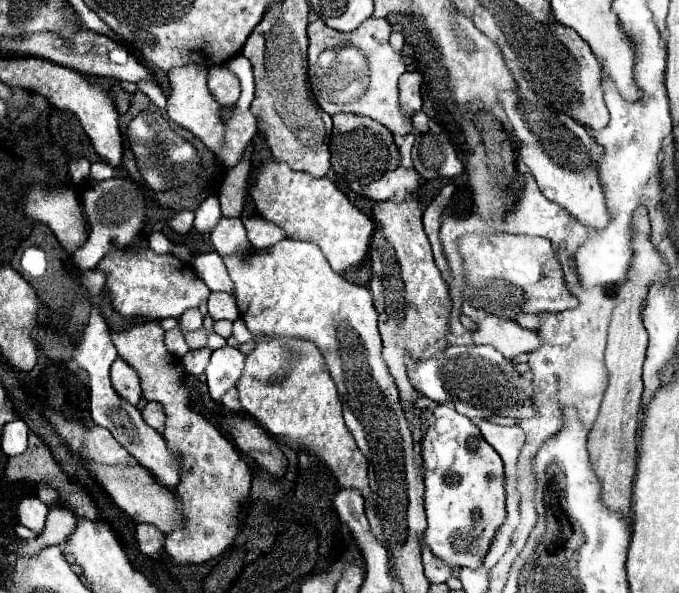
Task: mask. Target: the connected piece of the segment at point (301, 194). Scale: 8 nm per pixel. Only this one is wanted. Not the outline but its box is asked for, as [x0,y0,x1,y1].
[249,159,373,273]

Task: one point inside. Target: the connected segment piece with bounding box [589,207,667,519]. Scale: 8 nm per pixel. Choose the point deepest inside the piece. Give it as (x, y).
(612, 443)

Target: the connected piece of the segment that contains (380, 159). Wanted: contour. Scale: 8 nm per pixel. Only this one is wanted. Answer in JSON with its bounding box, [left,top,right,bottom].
[331,113,399,183]

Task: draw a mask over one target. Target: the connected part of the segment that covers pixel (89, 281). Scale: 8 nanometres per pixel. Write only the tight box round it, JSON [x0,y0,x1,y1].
[81,269,105,295]

